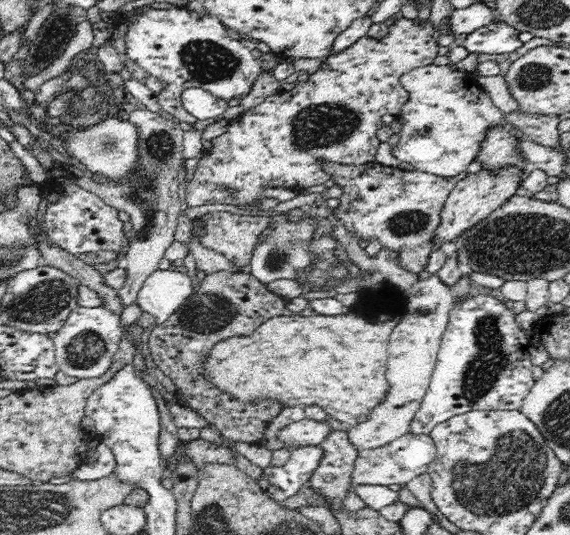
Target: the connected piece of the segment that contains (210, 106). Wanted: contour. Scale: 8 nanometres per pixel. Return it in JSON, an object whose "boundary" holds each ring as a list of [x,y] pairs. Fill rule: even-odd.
{"boundary":[[[200,87],[184,89],[181,94],[181,103],[185,111],[191,113],[198,120],[215,119],[229,109],[227,100],[215,97]]]}

